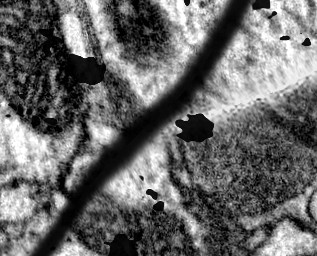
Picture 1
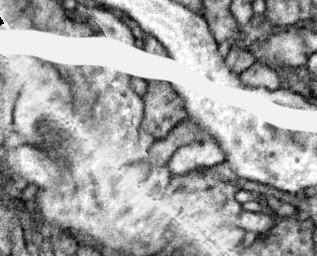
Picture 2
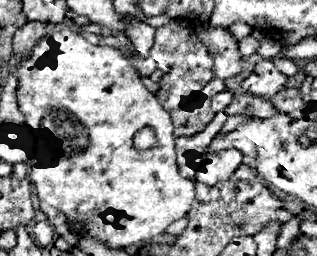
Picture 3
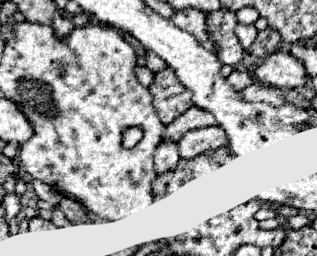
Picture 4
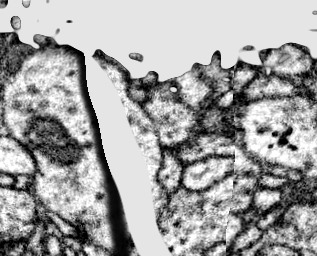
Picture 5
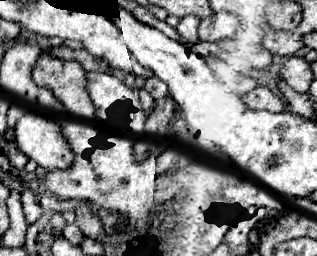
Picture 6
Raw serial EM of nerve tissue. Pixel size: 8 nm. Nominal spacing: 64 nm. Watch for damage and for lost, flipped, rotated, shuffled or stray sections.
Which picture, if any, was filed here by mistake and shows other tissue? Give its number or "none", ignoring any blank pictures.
1

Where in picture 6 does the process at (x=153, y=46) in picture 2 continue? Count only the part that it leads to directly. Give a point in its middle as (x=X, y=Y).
(x=154, y=86)

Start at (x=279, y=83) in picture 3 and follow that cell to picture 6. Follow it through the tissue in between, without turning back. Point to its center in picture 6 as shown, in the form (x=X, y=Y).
(x=297, y=73)

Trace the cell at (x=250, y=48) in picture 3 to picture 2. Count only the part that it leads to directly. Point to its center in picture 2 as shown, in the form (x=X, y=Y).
(x=243, y=10)

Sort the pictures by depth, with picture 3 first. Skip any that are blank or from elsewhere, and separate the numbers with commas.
3, 5, 4, 2, 6

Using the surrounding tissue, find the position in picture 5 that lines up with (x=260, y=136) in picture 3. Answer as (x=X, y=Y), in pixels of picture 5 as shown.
(x=281, y=119)

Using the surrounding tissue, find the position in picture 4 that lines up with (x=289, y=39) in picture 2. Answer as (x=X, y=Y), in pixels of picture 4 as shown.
(x=292, y=59)

